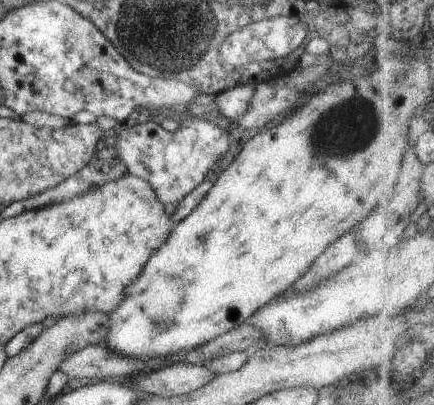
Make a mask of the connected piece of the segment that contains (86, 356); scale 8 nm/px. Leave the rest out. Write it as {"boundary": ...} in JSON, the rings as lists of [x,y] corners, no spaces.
{"boundary":[[[101,344],[86,346],[78,352],[72,352],[64,358],[62,369],[64,376],[67,378],[98,378],[101,381],[107,380],[110,376],[126,376],[134,371],[145,370],[149,368],[154,370],[156,366],[163,367],[168,362],[180,363],[180,360],[194,348],[184,348],[178,350],[174,354],[168,354],[164,358],[150,358],[146,362],[142,360],[134,360],[134,358],[126,358],[126,356],[118,356],[114,352],[110,352]]]}

